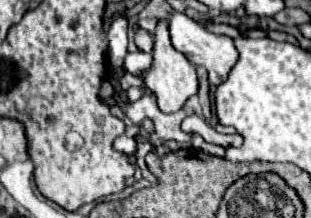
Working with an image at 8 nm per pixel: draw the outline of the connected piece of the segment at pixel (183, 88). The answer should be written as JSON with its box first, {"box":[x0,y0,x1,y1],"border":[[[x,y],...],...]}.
{"box":[143,21,197,113],"border":[[[159,21],[157,29],[155,29],[153,67],[149,69],[149,73],[143,75],[143,83],[157,97],[157,107],[163,113],[175,113],[175,111],[179,111],[185,105],[185,101],[197,93],[197,73],[195,73],[195,65],[191,65],[189,59],[183,53],[179,53],[177,49],[173,49],[171,39],[169,39],[169,31],[165,29],[165,23],[163,21]]]}

